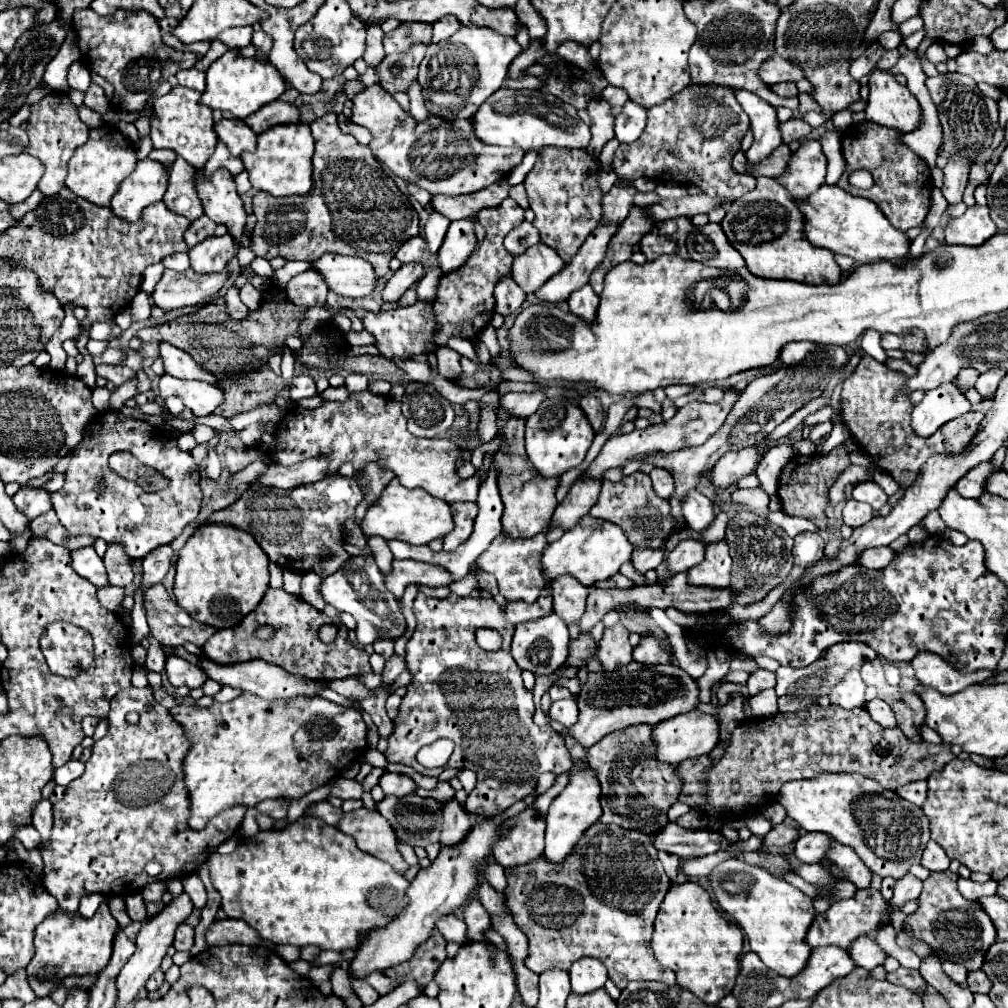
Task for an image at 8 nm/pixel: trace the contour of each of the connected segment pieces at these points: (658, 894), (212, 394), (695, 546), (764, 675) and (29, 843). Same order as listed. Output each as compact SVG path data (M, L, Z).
M595 822L577 842L573 854L561 862L561 866L549 866L545 858L537 858L525 866L507 868L507 894L505 904L509 906L515 924L525 930L529 938L529 958L525 960L527 968L535 974L545 972L547 968L563 968L585 956L597 958L605 964L609 978L619 990L623 990L633 980L659 980L669 986L675 984L675 974L665 970L653 956L651 934L653 920L659 912L659 906L669 892L669 876L663 870L663 864L657 858L657 848L649 842L649 836L619 828L617 824Z
M169 374L161 376L159 382L159 394L161 398L179 396L187 408L191 408L197 416L209 416L213 414L225 400L223 388L207 382L197 380L177 380Z
M681 540L667 556L667 570L671 574L687 572L705 558L705 546L699 540Z
M757 670L749 676L749 680L747 680L747 694L749 696L755 696L767 688L775 688L775 674L773 672Z
M21 826L21 830L17 830L15 834L17 840L23 842L25 848L37 848L41 842L40 835L37 834L37 830L33 830L33 826Z

